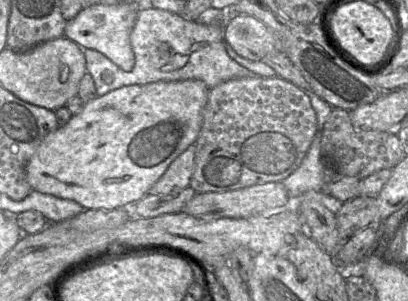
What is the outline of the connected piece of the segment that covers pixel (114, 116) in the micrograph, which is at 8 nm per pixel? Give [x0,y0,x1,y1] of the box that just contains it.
[26,80,209,210]

